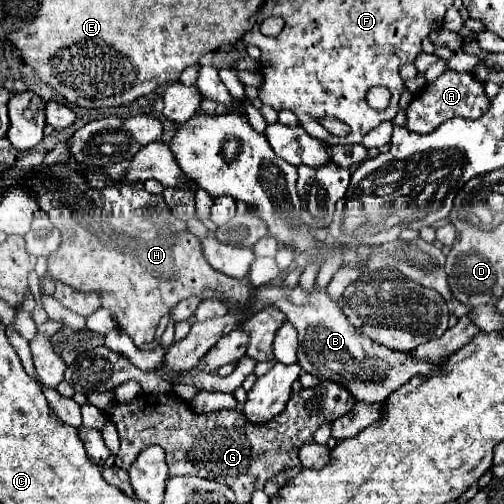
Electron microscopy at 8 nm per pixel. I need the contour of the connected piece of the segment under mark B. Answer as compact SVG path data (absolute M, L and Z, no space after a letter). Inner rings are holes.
M260 287L250 311L262 309L264 305L276 305L288 321L298 329L298 363L304 371L316 375L318 379L332 379L344 385L358 401L374 405L384 401L392 391L402 387L414 375L428 375L436 369L436 363L424 361L424 365L412 365L408 361L410 353L392 353L374 341L368 341L342 313L340 305L334 303L328 293L312 293L282 287Z

